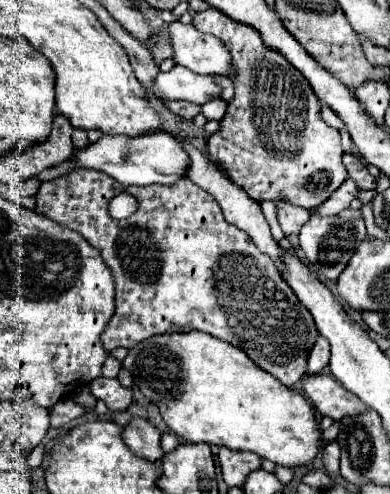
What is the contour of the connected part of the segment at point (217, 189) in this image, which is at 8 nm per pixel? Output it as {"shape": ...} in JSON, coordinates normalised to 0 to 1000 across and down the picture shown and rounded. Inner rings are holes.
{"shape":[[[477,283],[477,308],[487,308],[487,324],[492,324],[492,332],[487,332],[487,356],[482,356],[482,360],[487,360],[503,377],[513,377],[513,381],[528,385],[533,393],[544,393],[544,397],[559,405],[559,413],[564,413],[564,421],[569,421],[579,445],[590,445],[600,457],[610,457],[615,466],[626,466],[626,470],[646,482],[646,490],[651,490],[672,510],[687,510],[687,518],[703,526],[703,534],[708,534],[713,543],[723,543],[723,526],[713,526],[713,518],[718,518],[728,506],[703,490],[703,482],[697,482],[697,474],[692,474],[692,457],[687,457],[687,449],[682,449],[682,441],[677,441],[677,433],[672,433],[672,425],[667,425],[667,413],[651,409],[615,377],[595,372],[564,344],[554,344],[554,336],[549,336],[508,300],[497,300],[482,283]]]}

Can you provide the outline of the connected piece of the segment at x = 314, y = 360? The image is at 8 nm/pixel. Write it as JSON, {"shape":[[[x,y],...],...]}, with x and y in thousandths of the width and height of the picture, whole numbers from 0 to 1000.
{"shape":[[[821,680],[795,713],[795,729],[790,729],[790,753],[795,757],[821,757],[846,729],[846,696]]]}

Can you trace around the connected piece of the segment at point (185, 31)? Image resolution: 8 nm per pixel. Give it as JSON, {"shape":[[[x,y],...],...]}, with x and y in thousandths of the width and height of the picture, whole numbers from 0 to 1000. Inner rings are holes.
{"shape":[[[436,49],[446,121],[503,150],[559,150],[595,158],[605,150],[585,97],[544,69],[508,65],[492,49]]]}

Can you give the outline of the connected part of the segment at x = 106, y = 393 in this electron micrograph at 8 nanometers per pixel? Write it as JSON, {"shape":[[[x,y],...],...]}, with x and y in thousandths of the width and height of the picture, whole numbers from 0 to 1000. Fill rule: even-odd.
{"shape":[[[246,765],[236,777],[231,777],[231,789],[236,798],[262,810],[287,834],[292,830],[328,830],[333,814],[338,814],[338,794],[323,789],[297,765],[282,769],[282,765]]]}

